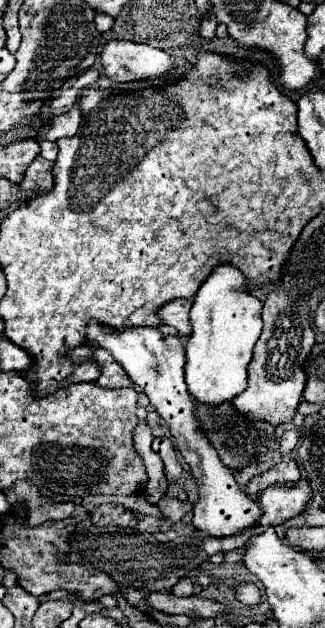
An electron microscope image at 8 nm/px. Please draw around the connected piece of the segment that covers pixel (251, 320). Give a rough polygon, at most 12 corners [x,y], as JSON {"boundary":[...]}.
{"boundary":[[219,265],[191,307],[185,383],[209,407],[247,389],[263,303]]}

